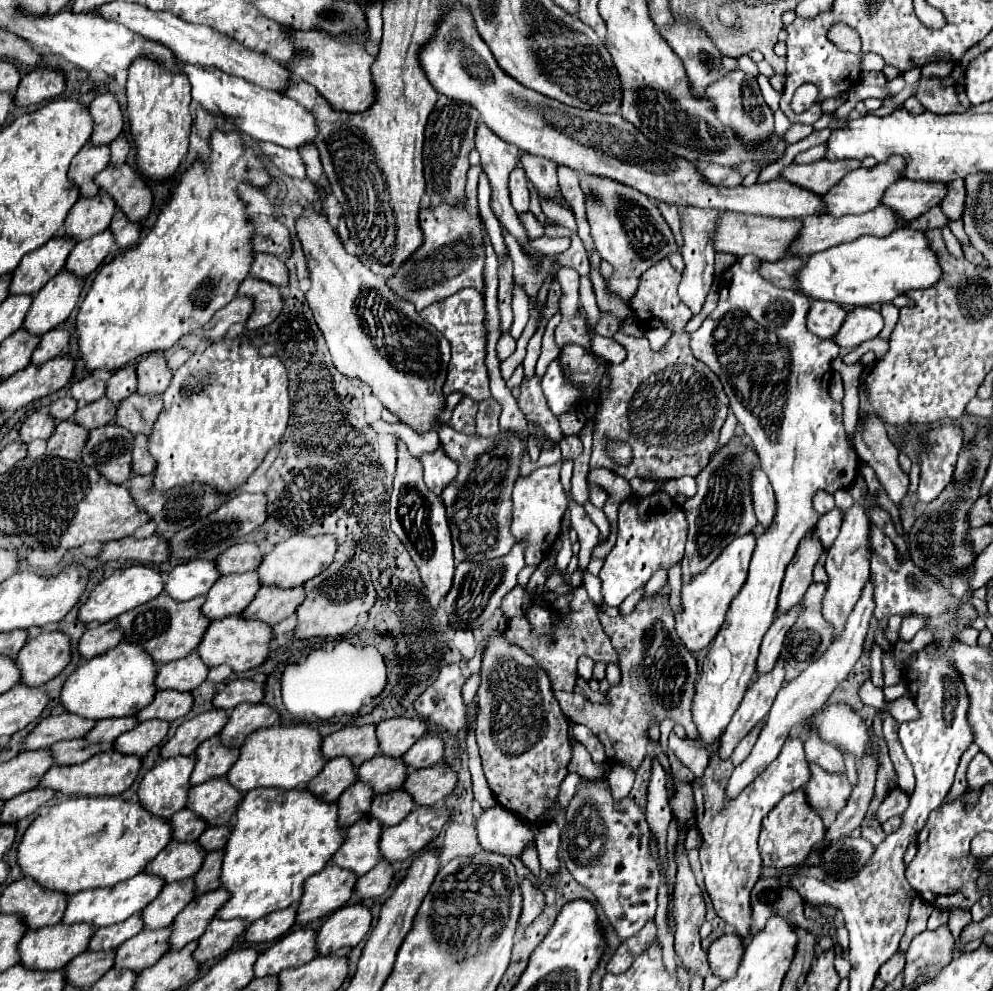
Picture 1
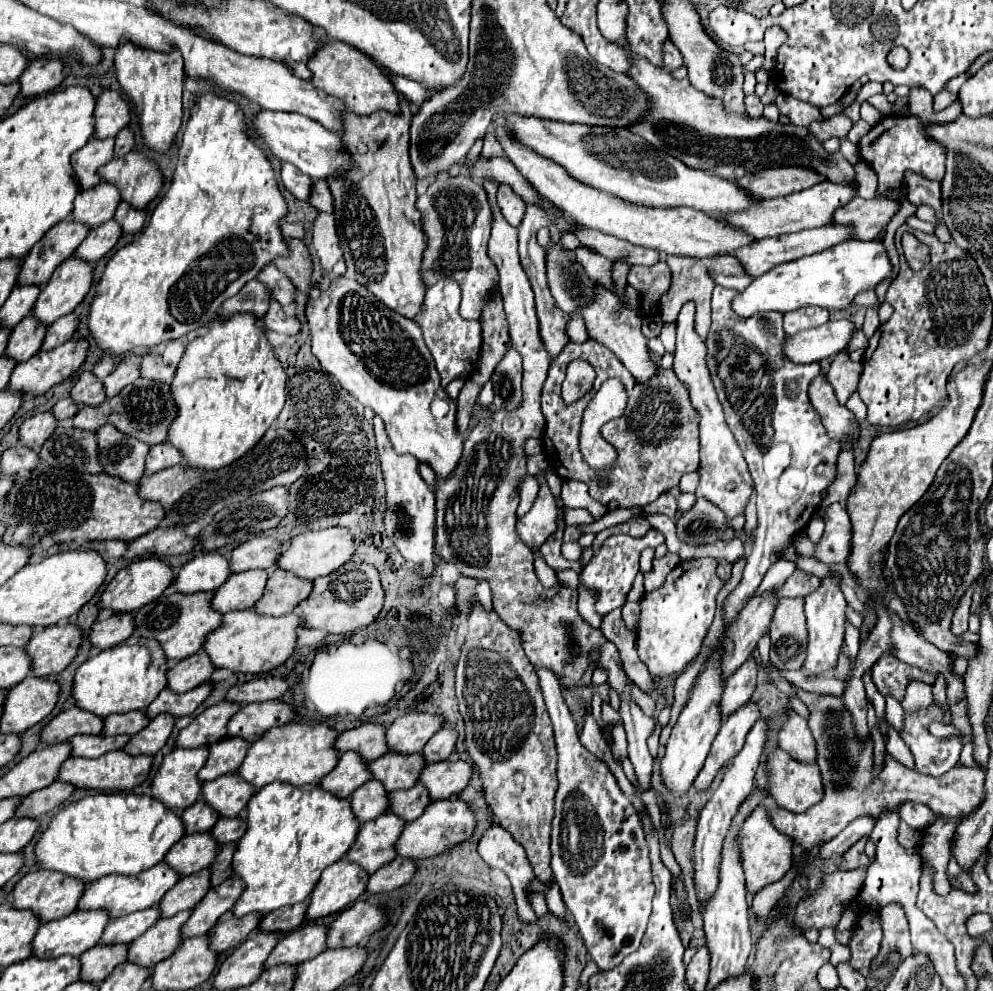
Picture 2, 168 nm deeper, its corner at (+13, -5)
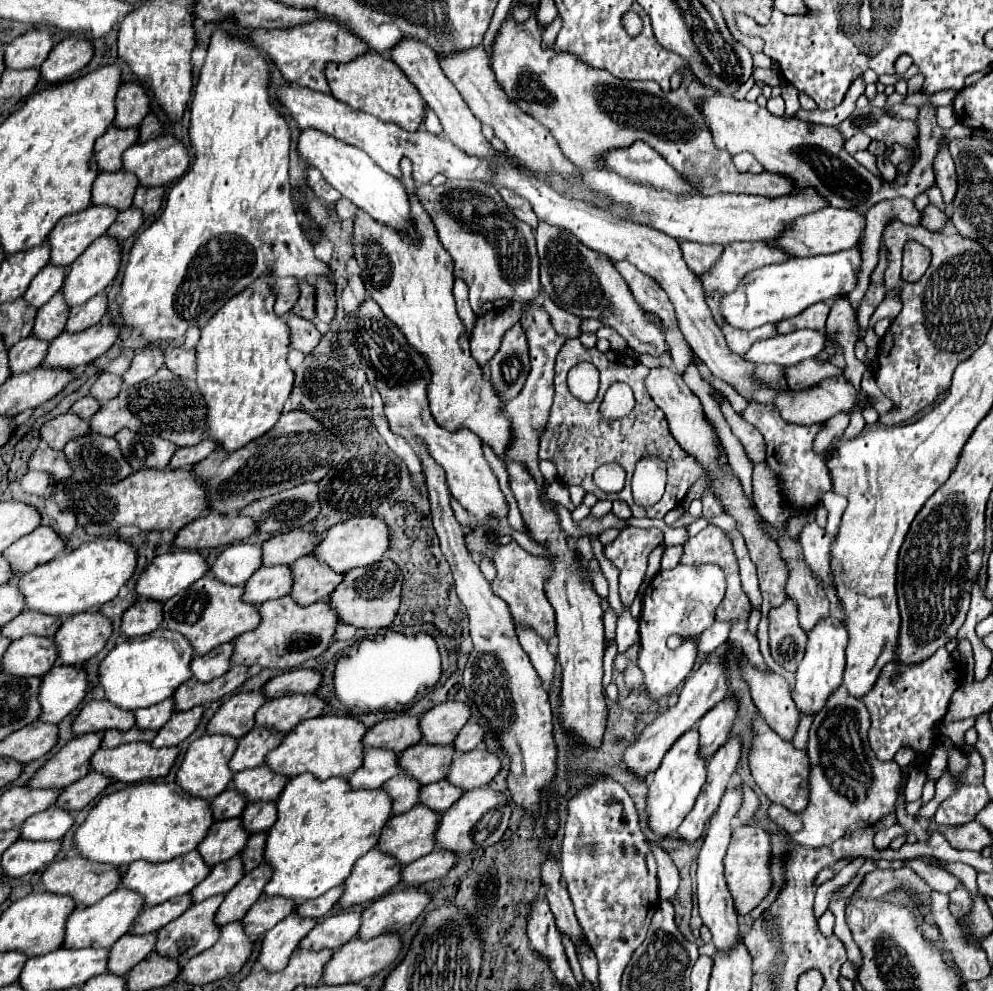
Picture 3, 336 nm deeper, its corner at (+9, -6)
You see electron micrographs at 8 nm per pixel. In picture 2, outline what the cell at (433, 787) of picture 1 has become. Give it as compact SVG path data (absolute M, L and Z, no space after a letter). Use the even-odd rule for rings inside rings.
M450 758L444 762L426 764L420 774L420 784L428 788L432 800L444 800L464 790L470 778L470 766L462 760Z

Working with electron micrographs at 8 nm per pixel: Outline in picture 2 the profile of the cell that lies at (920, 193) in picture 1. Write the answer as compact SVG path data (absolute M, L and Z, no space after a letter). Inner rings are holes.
M856 196L852 198L852 202L836 210L834 222L854 224L854 238L874 240L886 228L892 216L900 210L900 206L902 206L900 200L888 196L876 196L872 200Z

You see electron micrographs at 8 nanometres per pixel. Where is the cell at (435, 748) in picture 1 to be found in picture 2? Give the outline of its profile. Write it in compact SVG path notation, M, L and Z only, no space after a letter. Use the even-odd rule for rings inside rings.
M440 728L424 746L422 754L424 760L428 764L432 762L442 762L448 760L448 756L454 752L454 744L456 744L456 732L450 728Z

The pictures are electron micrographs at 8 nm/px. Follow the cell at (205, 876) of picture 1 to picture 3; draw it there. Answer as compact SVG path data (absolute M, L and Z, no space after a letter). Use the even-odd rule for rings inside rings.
M256 833L256 835L252 835L248 839L248 845L246 845L244 853L242 853L246 871L256 869L264 861L264 839L266 839L266 833Z

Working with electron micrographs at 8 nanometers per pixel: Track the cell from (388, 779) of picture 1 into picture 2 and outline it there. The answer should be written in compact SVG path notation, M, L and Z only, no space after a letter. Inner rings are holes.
M386 752L378 760L370 762L368 770L372 770L372 778L384 782L384 788L392 792L412 788L418 782L422 766L424 766L422 754L404 756L398 752Z

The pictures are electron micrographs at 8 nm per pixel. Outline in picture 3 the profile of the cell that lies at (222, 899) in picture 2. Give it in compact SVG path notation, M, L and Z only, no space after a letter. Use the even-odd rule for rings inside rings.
M266 863L246 873L244 879L232 891L228 891L226 899L222 901L216 913L216 923L226 925L230 921L242 919L250 911L250 907L260 899L260 891L264 891L264 883L268 883L270 877L272 877L272 867L268 867Z

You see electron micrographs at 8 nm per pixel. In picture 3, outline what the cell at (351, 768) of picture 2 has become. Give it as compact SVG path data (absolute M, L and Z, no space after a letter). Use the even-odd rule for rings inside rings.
M366 749L364 765L350 777L354 789L380 789L388 779L400 773L398 753L390 749Z

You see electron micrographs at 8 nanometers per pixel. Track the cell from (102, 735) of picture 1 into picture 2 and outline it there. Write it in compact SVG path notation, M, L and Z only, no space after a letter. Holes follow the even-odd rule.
M126 712L126 714L110 714L104 718L104 728L100 736L112 736L112 734L136 734L140 732L150 720L146 718L144 712Z

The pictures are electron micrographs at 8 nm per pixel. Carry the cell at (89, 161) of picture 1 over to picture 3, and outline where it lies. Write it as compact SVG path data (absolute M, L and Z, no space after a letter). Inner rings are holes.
M110 127L96 141L96 161L100 171L120 171L122 169L122 153L138 141L138 127Z

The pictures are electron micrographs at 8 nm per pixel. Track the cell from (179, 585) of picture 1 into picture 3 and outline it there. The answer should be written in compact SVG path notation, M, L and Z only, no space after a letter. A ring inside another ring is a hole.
M234 543L222 551L222 555L212 563L210 571L224 583L244 585L254 575L254 571L262 567L260 559L260 545Z

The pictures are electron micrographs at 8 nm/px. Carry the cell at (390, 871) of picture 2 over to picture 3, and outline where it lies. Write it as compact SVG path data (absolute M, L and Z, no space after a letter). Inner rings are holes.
M436 849L416 861L412 861L410 865L406 865L402 869L402 881L408 885L424 885L428 881L446 877L448 871L460 861L460 855L454 851L444 851L444 849Z

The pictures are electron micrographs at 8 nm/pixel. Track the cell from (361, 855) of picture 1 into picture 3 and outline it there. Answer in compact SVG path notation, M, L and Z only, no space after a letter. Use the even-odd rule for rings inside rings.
M416 805L408 813L392 817L382 831L378 849L394 855L402 865L428 855L434 849L434 831L440 815L430 807Z

